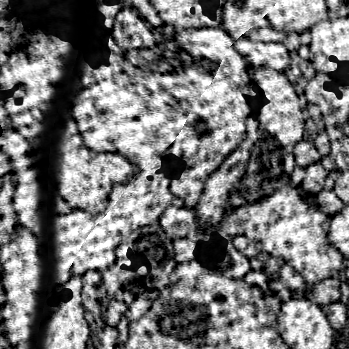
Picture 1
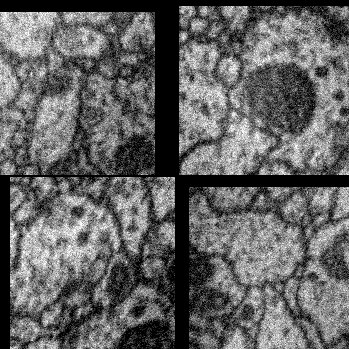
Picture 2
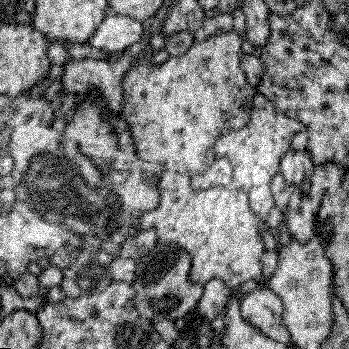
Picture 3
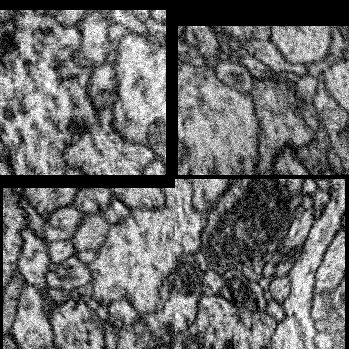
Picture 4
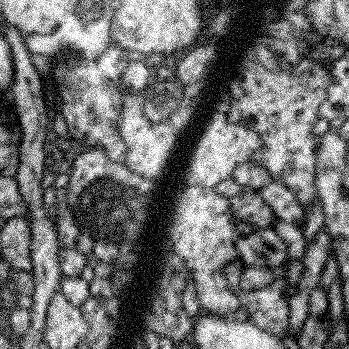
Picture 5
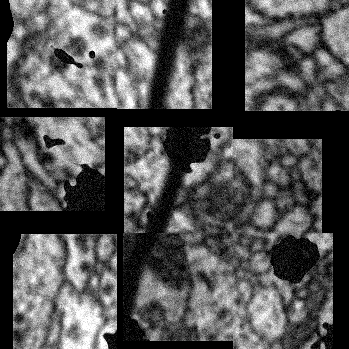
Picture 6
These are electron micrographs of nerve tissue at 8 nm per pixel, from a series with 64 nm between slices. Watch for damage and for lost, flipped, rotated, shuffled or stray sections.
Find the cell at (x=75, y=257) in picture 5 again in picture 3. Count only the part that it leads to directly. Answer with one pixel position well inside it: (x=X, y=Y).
(x=27, y=285)

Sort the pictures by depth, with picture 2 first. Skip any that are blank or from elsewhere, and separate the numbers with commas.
2, 1, 3, 6, 4, 5

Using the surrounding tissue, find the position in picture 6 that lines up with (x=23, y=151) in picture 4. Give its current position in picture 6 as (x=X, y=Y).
(x=45, y=124)

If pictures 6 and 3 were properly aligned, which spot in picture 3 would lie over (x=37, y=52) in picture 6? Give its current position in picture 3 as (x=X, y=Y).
(x=342, y=52)

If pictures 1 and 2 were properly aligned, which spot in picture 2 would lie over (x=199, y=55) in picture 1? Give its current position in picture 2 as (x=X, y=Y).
(x=85, y=54)

